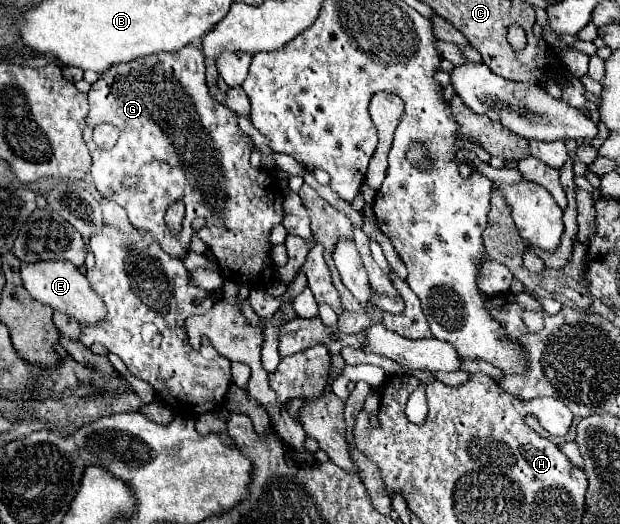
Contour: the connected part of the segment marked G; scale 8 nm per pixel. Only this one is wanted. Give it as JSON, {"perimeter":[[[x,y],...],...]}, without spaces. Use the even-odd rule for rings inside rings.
{"perimeter":[[[187,45],[175,53],[157,53],[117,67],[109,67],[87,93],[91,111],[87,115],[87,129],[83,139],[91,151],[91,177],[99,193],[119,203],[133,227],[149,231],[167,255],[183,259],[189,251],[189,223],[205,223],[197,235],[203,239],[219,261],[223,277],[247,285],[249,289],[265,289],[275,279],[275,265],[271,263],[267,247],[267,235],[275,225],[283,221],[283,191],[275,177],[267,171],[253,169],[249,163],[251,147],[247,135],[237,127],[237,115],[215,103],[205,83],[205,55],[199,47]],[[99,123],[113,123],[121,129],[117,145],[109,151],[99,149],[93,143],[93,127]],[[135,179],[133,185],[129,181]],[[181,201],[185,205],[185,217],[181,233],[173,235],[165,223],[165,211],[171,203]]]}

